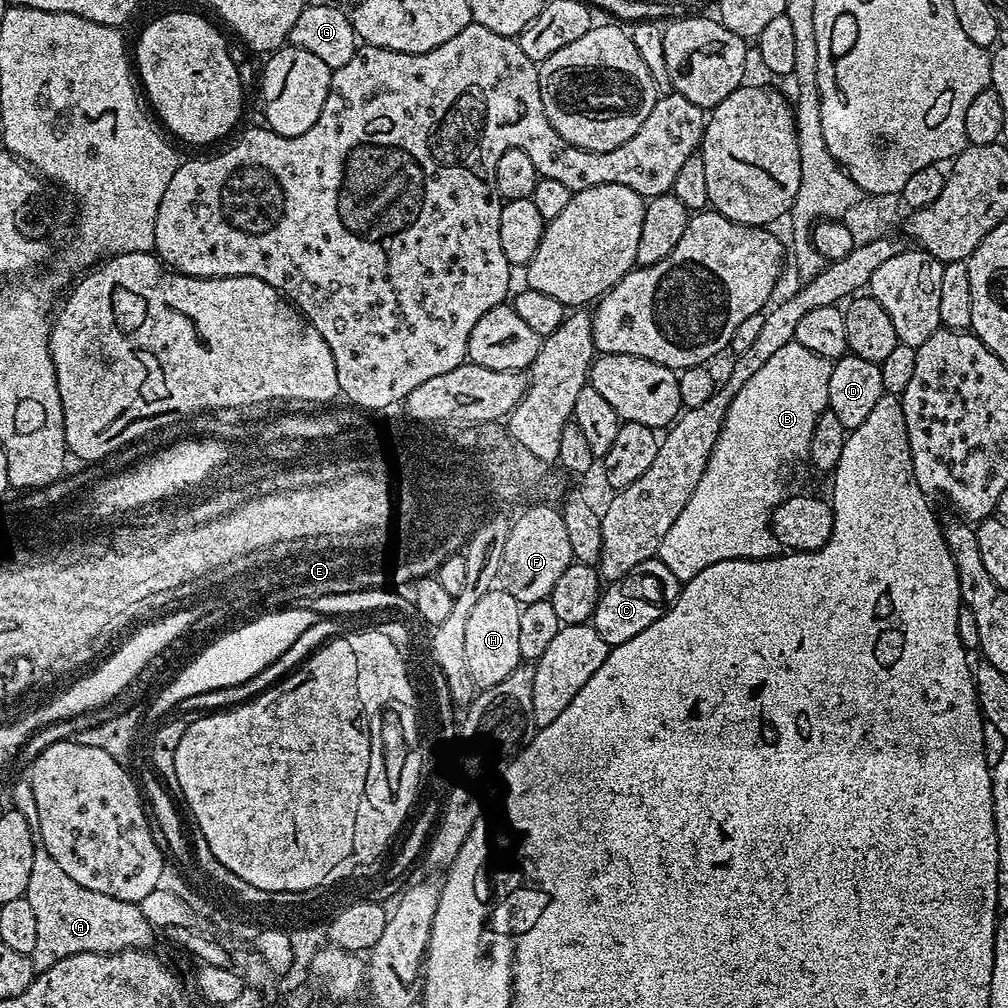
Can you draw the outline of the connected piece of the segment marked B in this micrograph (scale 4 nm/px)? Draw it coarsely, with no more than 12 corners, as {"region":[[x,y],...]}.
{"region":[[793,342],[734,394],[656,551],[682,582],[781,551],[772,512],[833,361]]}

